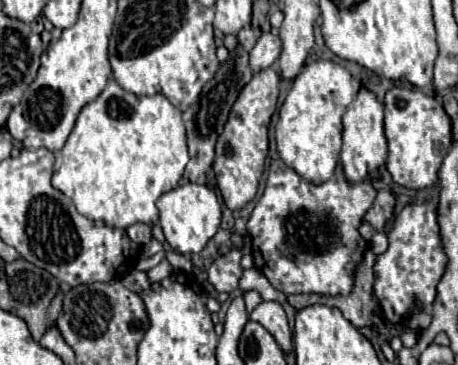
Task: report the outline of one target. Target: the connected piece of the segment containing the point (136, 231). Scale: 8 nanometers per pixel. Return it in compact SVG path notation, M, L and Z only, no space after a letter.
M135 223L127 229L127 235L135 241L135 243L149 243L151 241L151 227L143 225L143 223Z

